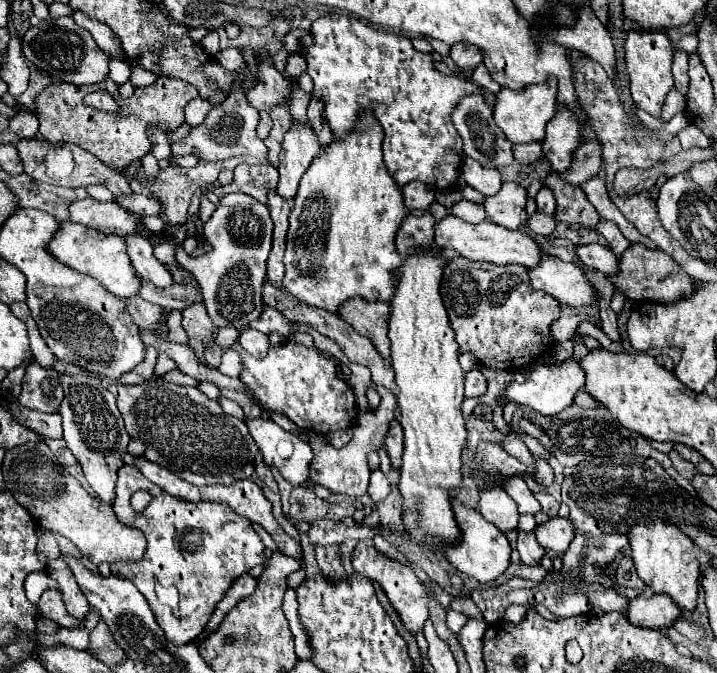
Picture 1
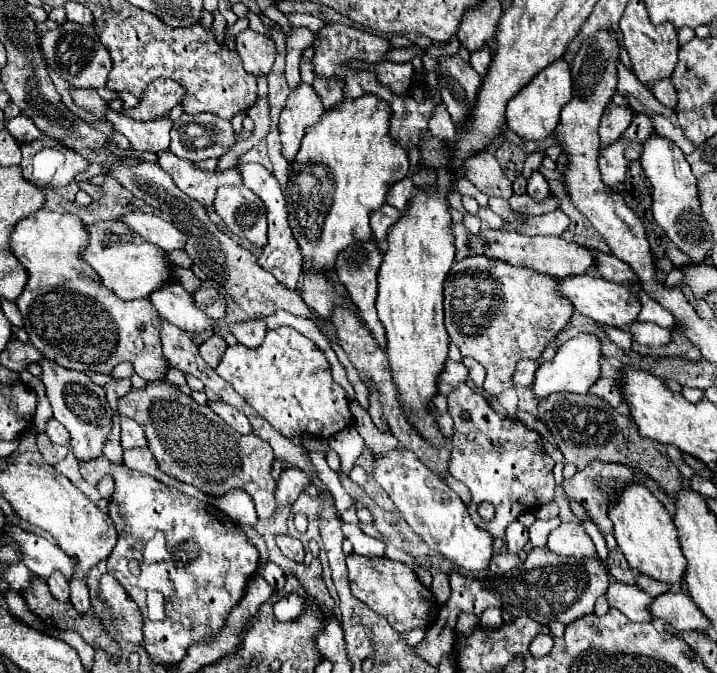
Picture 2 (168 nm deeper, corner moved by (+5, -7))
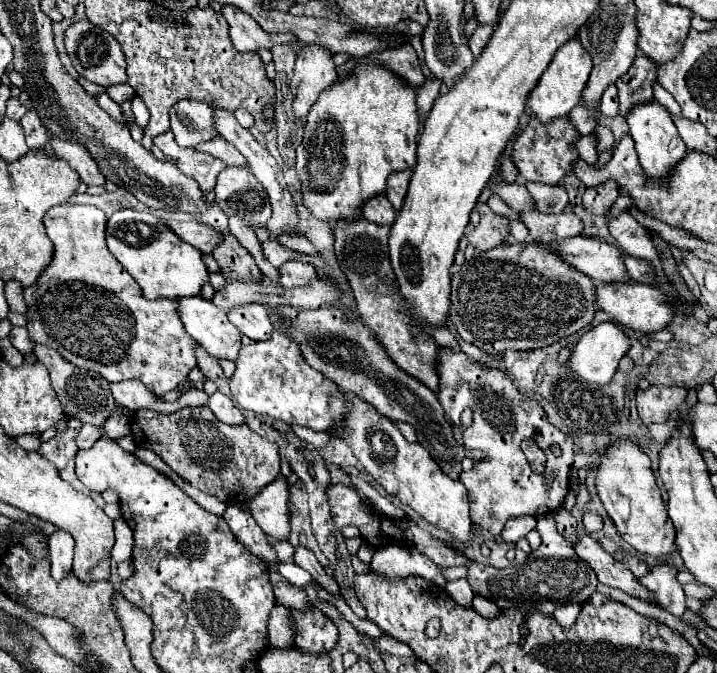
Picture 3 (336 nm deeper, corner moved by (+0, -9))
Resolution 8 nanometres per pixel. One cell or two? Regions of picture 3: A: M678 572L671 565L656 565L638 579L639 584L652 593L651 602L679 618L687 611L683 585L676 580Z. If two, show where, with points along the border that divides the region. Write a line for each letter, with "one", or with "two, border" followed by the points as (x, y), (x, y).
A: one

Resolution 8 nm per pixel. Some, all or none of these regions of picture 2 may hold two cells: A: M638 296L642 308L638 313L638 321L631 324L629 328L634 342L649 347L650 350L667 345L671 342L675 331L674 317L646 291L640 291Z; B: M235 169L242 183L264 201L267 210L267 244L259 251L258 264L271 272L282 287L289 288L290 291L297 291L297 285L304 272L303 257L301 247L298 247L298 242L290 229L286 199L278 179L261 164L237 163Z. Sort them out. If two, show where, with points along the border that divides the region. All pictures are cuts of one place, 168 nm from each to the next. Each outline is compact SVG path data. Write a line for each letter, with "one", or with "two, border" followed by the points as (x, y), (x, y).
A: two, border (637, 321), (649, 320), (664, 327), (670, 326), (673, 328)
B: one

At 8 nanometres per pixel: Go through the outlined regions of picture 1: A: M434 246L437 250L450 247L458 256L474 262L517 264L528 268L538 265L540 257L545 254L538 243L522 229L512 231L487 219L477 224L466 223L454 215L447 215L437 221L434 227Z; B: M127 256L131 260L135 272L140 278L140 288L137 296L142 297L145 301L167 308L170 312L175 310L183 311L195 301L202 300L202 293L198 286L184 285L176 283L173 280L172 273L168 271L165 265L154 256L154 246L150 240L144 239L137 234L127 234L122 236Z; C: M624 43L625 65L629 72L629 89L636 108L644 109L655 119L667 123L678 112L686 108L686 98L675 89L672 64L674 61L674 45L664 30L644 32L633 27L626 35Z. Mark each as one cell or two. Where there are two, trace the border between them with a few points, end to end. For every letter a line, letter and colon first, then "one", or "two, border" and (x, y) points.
A: one
B: two, border (140, 278), (143, 277), (161, 287), (174, 282)
C: two, border (673, 85), (668, 90), (661, 107), (662, 119)

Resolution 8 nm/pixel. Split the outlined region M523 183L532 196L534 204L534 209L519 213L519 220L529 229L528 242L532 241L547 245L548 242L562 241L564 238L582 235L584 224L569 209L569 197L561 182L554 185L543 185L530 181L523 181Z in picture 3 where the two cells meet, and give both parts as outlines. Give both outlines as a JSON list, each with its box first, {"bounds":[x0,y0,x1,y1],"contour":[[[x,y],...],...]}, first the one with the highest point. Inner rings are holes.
[{"bounds":[523,181,569,214],"contour":[[[523,181],[525,188],[532,196],[534,209],[544,214],[559,214],[569,210],[569,197],[562,183],[543,185],[530,181]]]},{"bounds":[519,209,584,245],"contour":[[[531,209],[519,213],[519,220],[529,229],[528,242],[547,245],[548,242],[562,241],[582,235],[584,224],[571,209],[559,214],[544,214]]]}]

